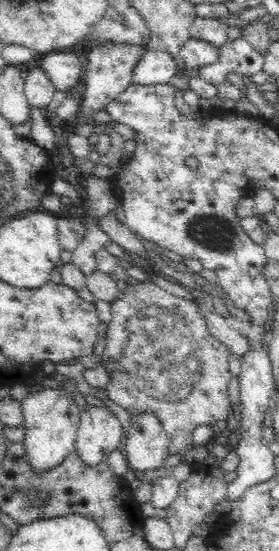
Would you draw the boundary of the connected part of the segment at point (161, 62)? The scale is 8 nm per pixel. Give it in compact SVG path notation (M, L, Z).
M149 51L143 54L133 71L135 85L154 86L170 82L178 74L178 58L163 51Z

